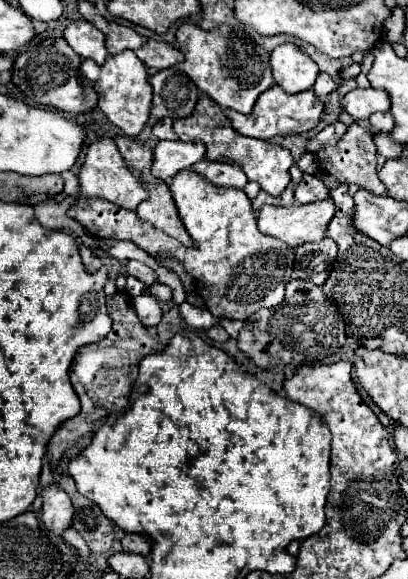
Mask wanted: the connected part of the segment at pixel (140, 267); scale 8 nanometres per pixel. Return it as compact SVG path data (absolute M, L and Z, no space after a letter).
M129 260L129 262L127 262L125 272L127 272L127 274L131 274L131 276L135 276L137 280L141 280L147 288L149 288L149 286L153 286L153 284L157 282L157 274L155 274L147 264L137 262L137 260Z

